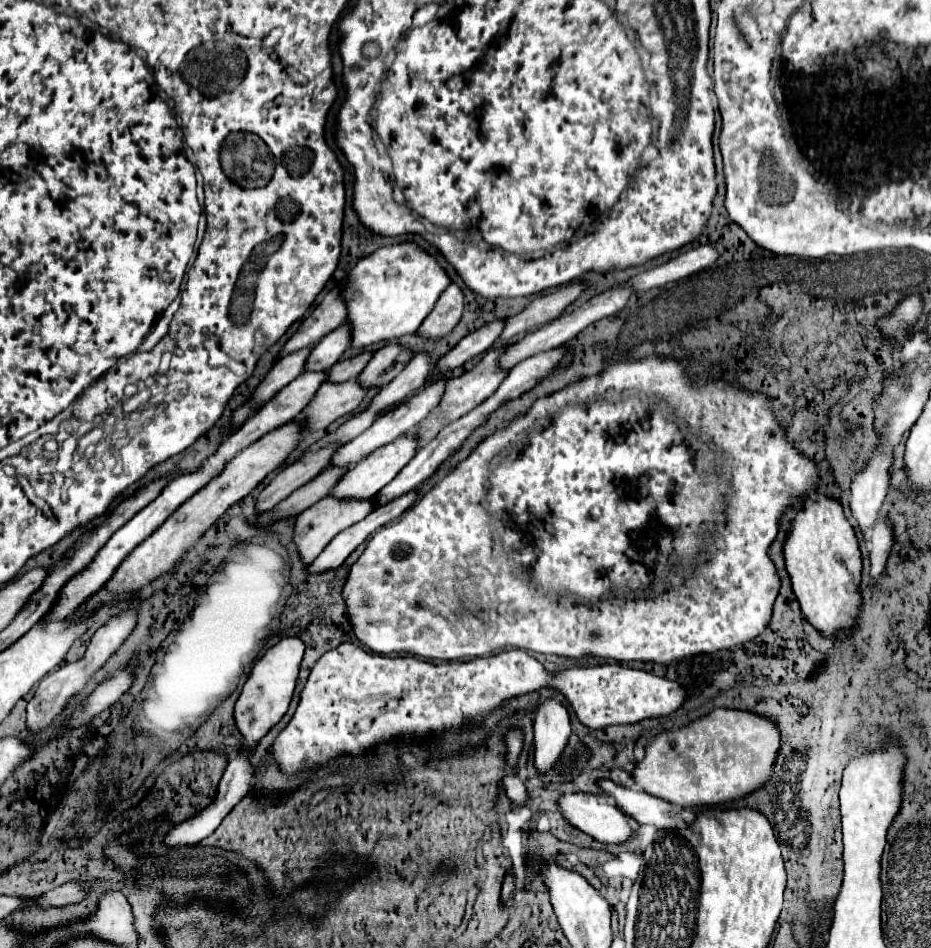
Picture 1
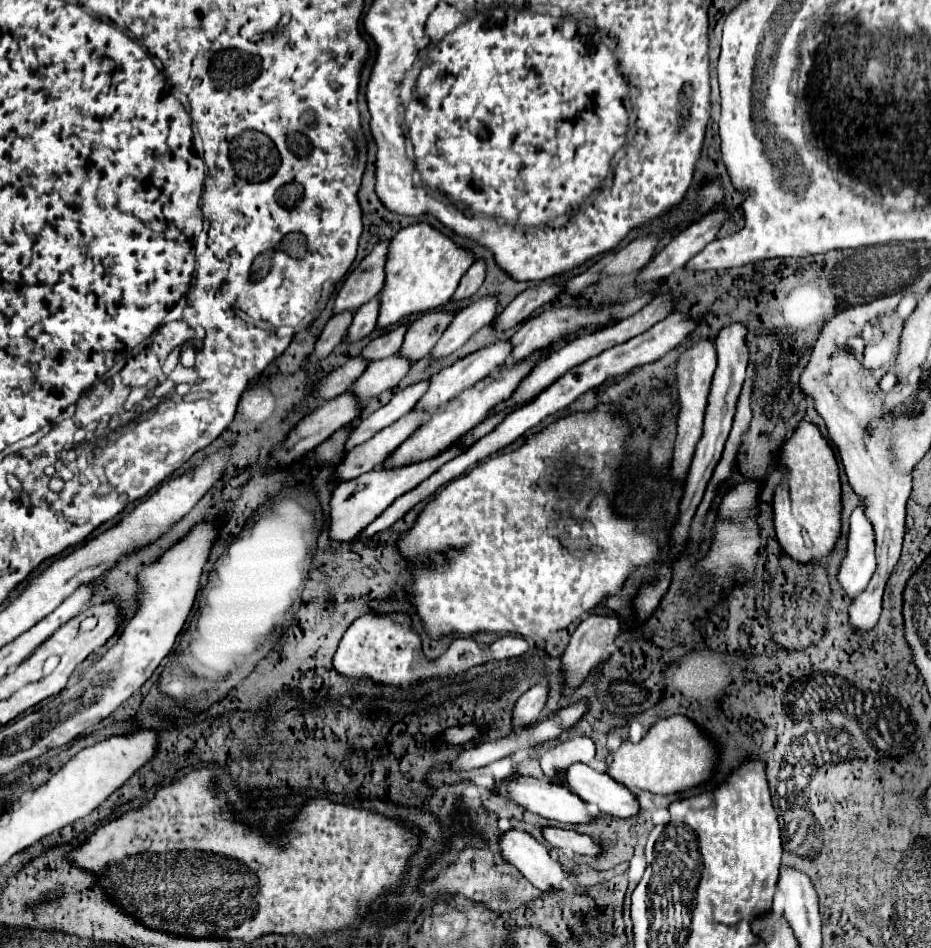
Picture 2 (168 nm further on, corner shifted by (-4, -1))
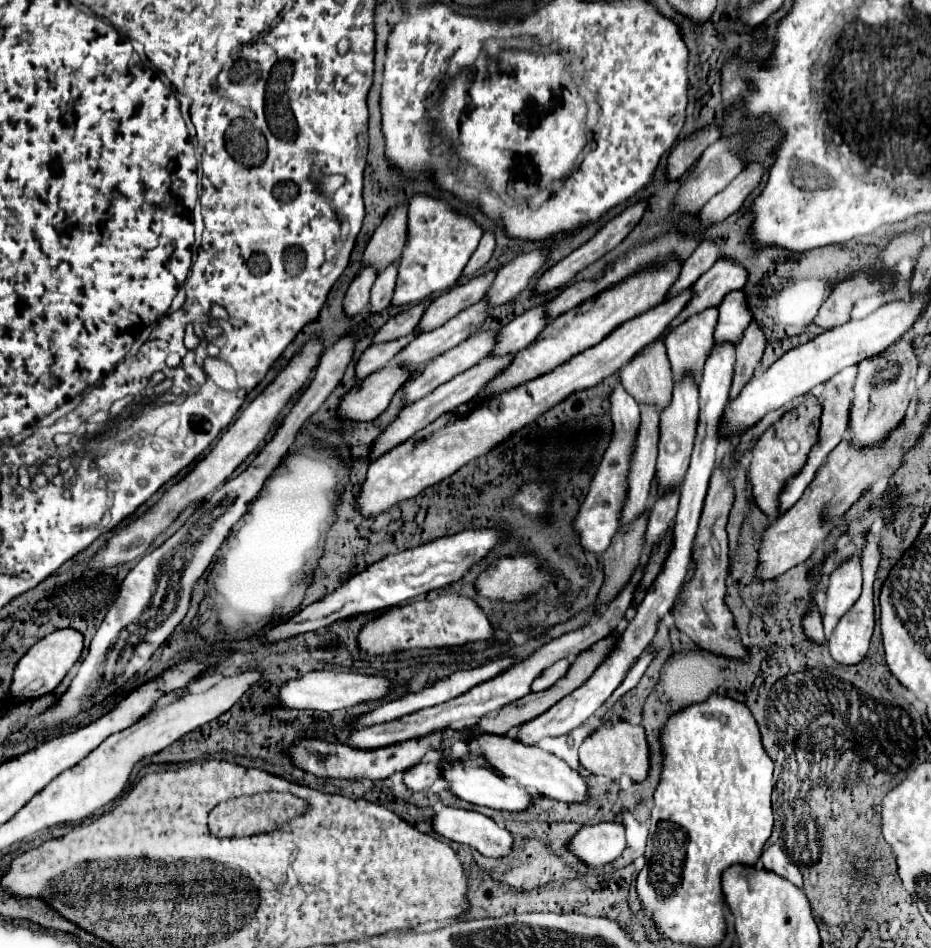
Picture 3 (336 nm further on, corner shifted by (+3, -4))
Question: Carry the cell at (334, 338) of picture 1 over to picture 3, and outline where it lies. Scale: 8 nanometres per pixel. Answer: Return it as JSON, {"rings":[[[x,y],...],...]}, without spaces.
{"rings":[[[391,264],[389,268],[385,268],[373,288],[371,288],[371,300],[369,300],[369,312],[371,314],[379,314],[381,310],[385,310],[391,302],[391,296],[393,296],[393,288],[395,288],[395,278],[397,278],[397,266]]]}

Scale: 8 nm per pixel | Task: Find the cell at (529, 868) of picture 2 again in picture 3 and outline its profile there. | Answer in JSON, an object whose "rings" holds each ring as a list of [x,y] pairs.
{"rings":[[[445,806],[433,816],[433,828],[441,836],[467,844],[489,858],[505,858],[513,850],[513,834],[473,810]]]}

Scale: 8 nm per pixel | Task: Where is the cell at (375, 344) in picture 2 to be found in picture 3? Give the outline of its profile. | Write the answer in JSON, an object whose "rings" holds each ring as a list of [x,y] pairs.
{"rings":[[[429,302],[417,304],[417,306],[409,306],[403,312],[399,312],[397,316],[389,318],[379,332],[373,336],[373,344],[381,344],[381,342],[391,342],[391,340],[399,340],[401,336],[407,336],[409,332],[413,332],[413,328],[417,326],[421,312],[427,308]]]}

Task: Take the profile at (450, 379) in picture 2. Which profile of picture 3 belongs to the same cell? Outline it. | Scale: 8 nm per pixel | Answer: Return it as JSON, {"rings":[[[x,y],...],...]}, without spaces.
{"rings":[[[543,306],[527,310],[497,332],[497,344],[493,346],[489,356],[507,356],[523,350],[533,342],[533,338],[537,338],[545,324],[547,320],[543,316]]]}

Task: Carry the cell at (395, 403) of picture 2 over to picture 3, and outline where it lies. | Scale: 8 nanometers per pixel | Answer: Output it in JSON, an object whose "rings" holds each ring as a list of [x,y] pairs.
{"rings":[[[479,332],[469,336],[459,346],[451,348],[449,352],[433,358],[413,380],[409,380],[403,388],[403,406],[425,398],[431,394],[439,384],[449,382],[453,376],[465,372],[467,368],[481,362],[489,350],[493,348],[497,332]]]}

